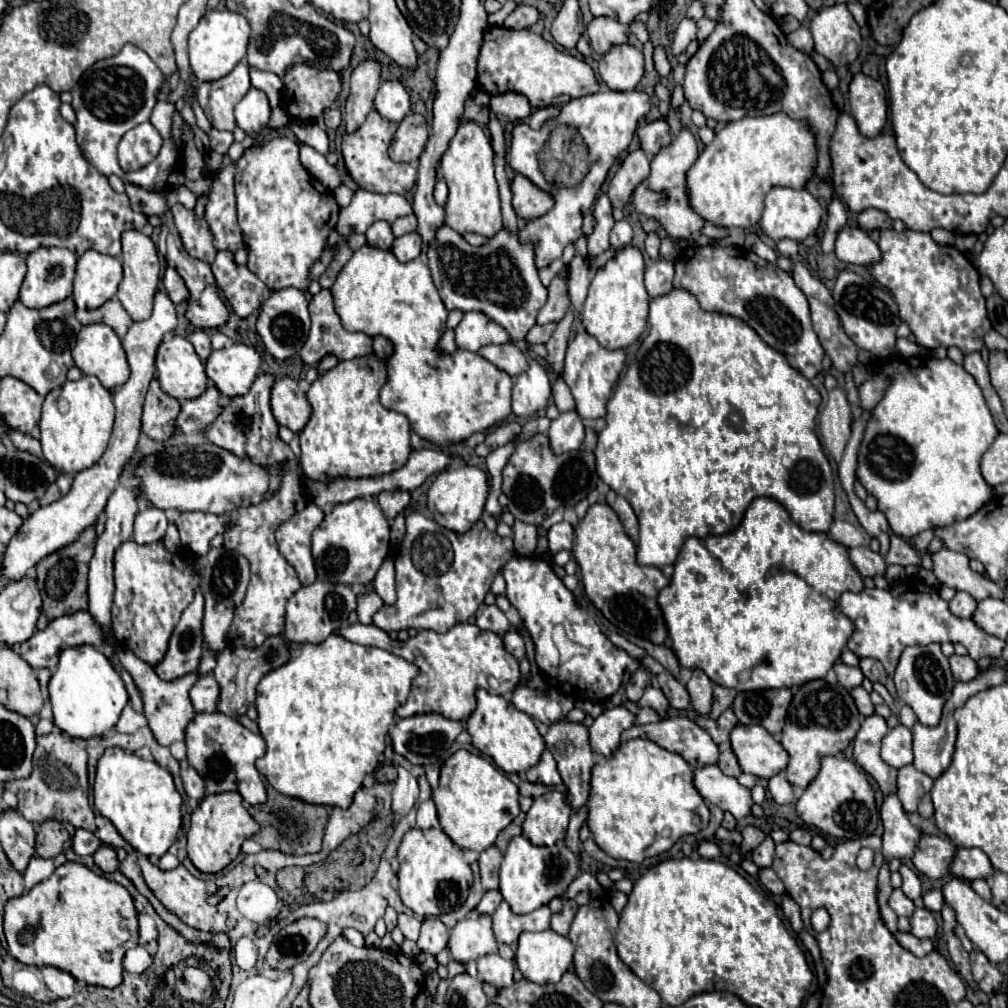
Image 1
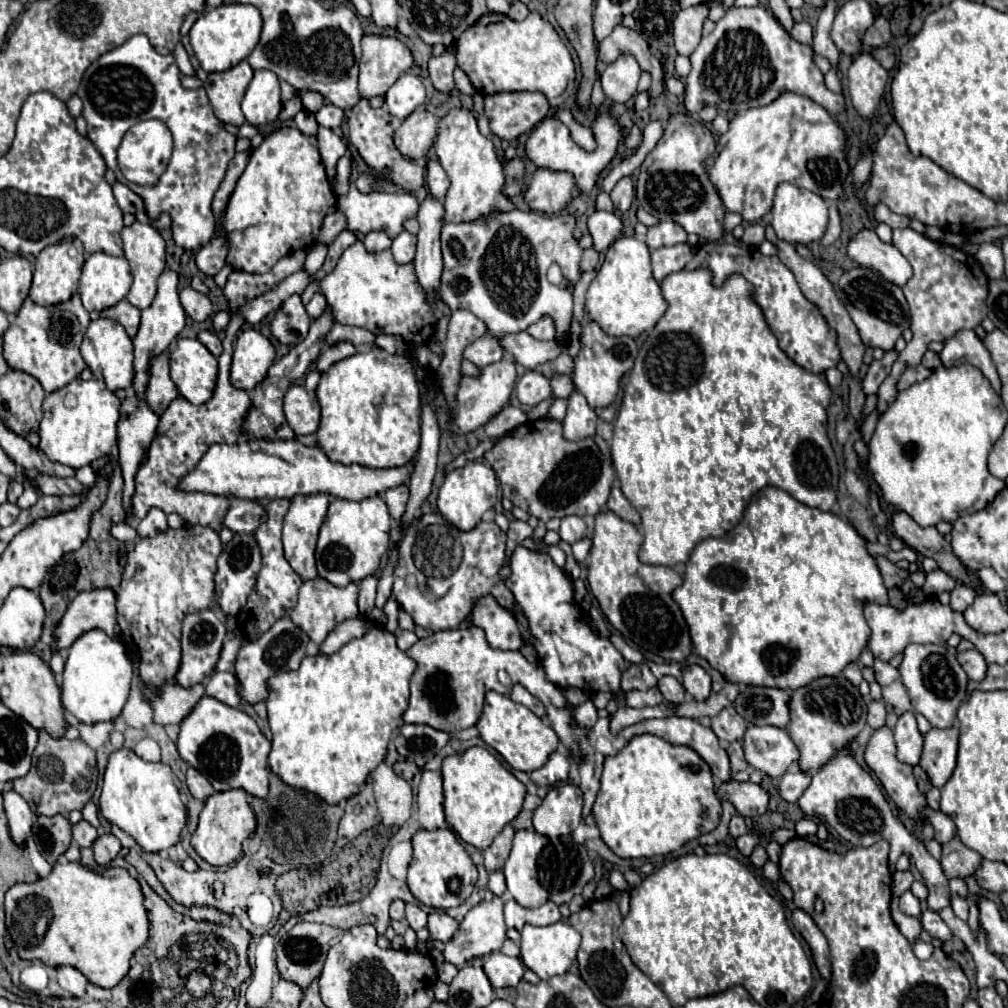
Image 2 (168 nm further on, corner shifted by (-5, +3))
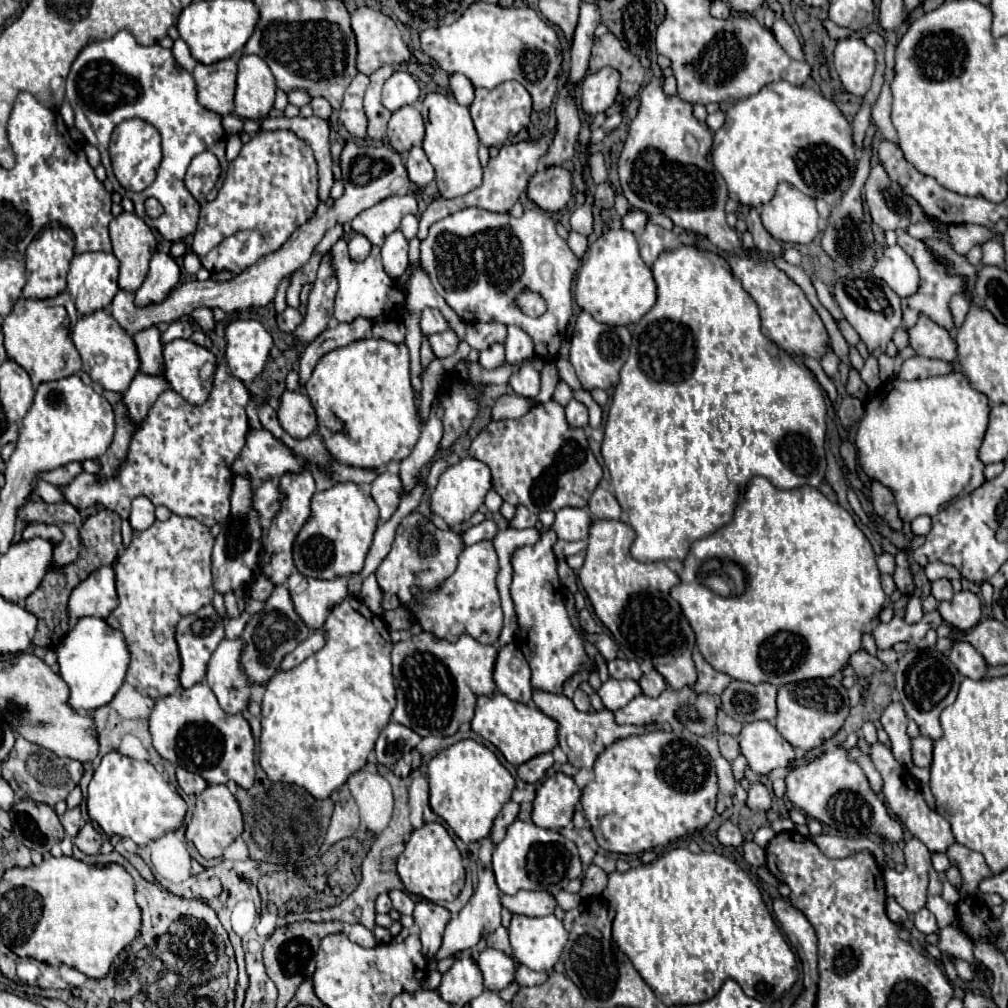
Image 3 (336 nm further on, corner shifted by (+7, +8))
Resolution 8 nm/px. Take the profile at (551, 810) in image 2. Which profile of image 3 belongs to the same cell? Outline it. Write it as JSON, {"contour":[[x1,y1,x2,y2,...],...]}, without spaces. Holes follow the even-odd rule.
{"contour":[[556,773,536,791,532,821,542,829,562,829,572,821,574,805,580,801,580,789,572,777]]}

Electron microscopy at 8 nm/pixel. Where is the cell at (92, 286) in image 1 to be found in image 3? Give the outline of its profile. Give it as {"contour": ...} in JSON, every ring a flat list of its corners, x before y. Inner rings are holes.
{"contour":[[114,253,74,255,68,271,68,293,80,315,106,309,118,293,120,263]]}

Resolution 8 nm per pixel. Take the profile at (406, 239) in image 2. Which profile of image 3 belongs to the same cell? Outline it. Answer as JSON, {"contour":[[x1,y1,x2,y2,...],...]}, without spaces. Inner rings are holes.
{"contour":[[400,231,386,237,382,245,382,263,392,279,400,279,408,267,408,241]]}

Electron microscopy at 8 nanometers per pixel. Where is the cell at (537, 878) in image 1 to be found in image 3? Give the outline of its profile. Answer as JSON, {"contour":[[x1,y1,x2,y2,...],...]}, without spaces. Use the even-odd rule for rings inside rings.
{"contour":[[514,821,502,843,494,849,492,871,496,875,498,889,506,895,514,895,520,889,526,891,548,891,556,895,566,889,568,881,582,875,582,863,576,845,566,839,558,829,540,829,534,823]]}

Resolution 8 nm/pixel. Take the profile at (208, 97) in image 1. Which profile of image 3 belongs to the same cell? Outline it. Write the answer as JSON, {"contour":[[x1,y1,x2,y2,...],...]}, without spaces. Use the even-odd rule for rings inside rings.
{"contour":[[222,59,212,65,196,63,196,69,192,75,196,79,200,105,218,115,232,113,236,71,238,71,238,63,234,59]]}

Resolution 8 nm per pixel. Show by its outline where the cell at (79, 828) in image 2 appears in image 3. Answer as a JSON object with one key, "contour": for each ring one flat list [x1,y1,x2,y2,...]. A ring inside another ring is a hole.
{"contour":[[76,807,76,809,68,809,68,811,64,813,64,817,62,817,62,825,64,825,66,835,68,835,70,839,74,839,74,837,78,835,80,827,84,825,84,823,82,823,82,815,80,815,80,809,78,809,78,807]]}

